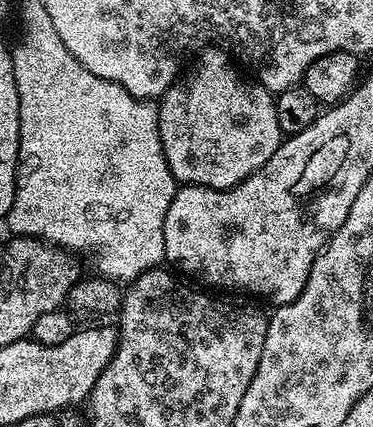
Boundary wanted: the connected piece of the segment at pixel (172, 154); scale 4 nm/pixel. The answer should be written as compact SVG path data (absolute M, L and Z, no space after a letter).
M217 46L200 50L194 62L195 67L191 71L188 69L157 102L159 135L165 160L176 183L227 190L260 170L283 142L285 136L281 132L281 124L277 124L275 95L250 77L243 78L244 71L227 51Z

